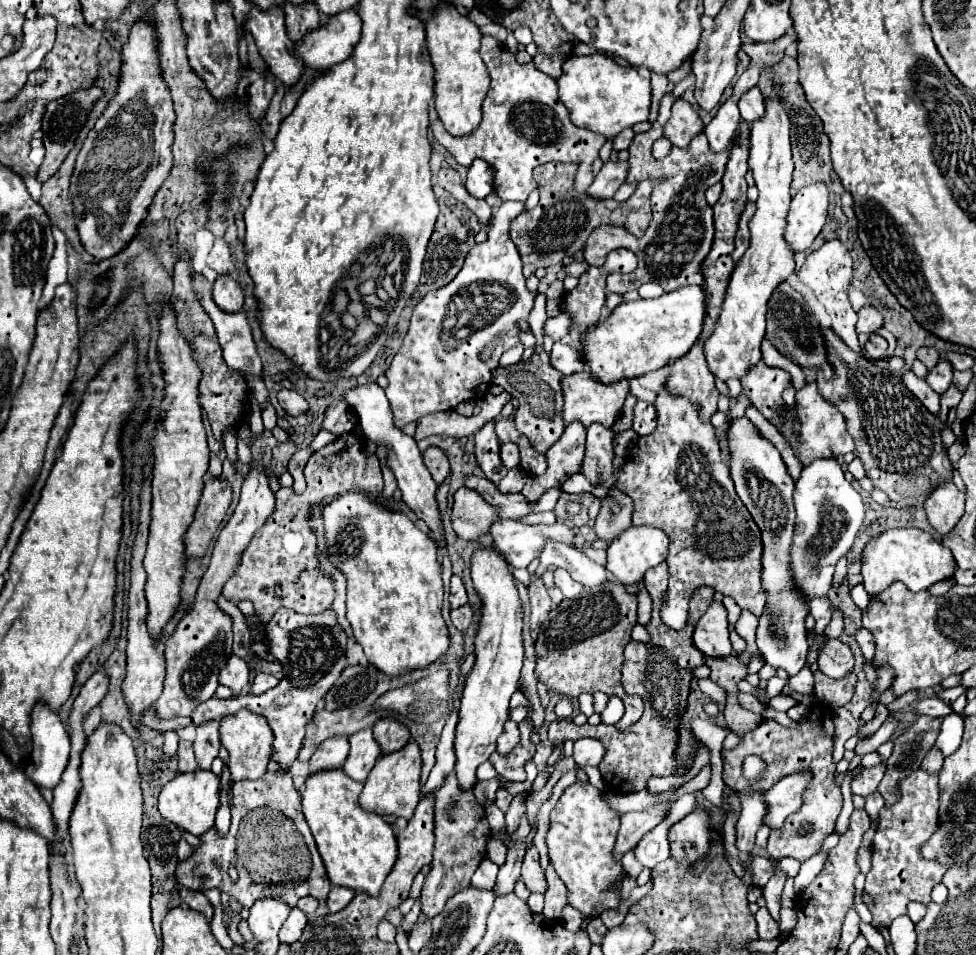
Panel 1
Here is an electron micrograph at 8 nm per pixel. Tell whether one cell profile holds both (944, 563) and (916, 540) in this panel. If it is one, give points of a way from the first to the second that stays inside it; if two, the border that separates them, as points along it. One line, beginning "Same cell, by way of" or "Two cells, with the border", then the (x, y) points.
Same cell, by way of (930, 552)

